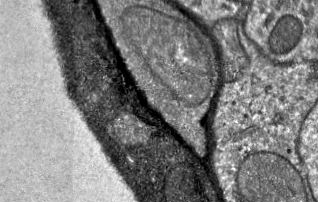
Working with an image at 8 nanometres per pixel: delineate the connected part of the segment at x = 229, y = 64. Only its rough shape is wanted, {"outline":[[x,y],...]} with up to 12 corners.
{"outline":[[236,18],[219,20],[212,33],[225,82],[248,64]]}

